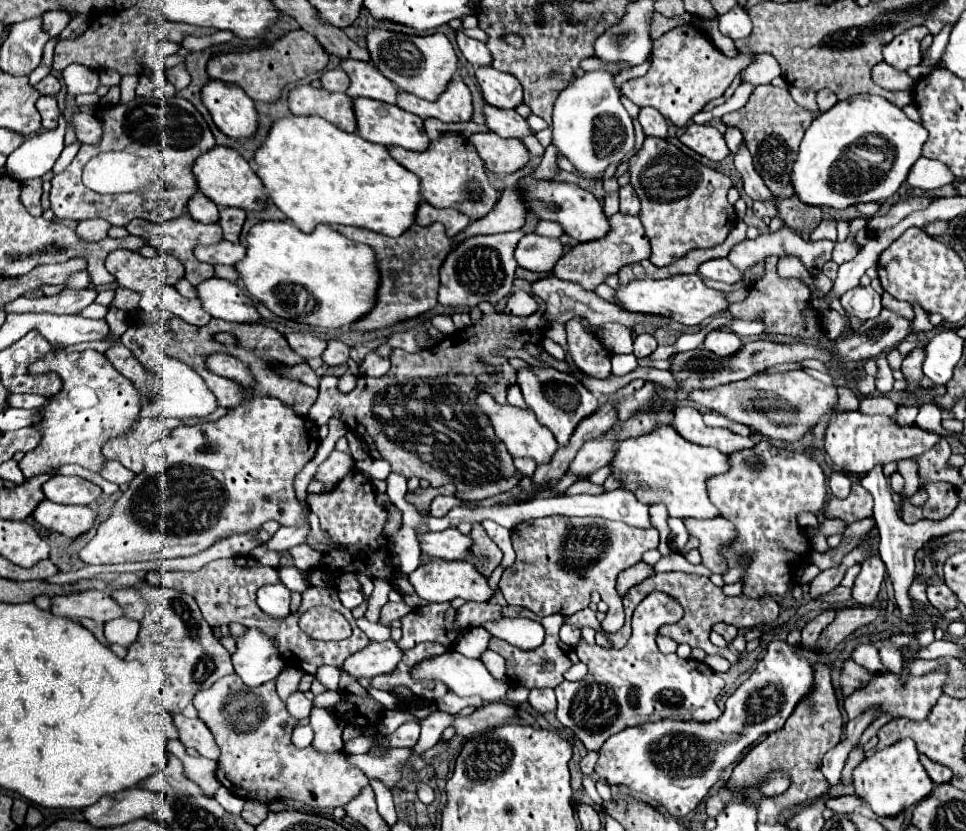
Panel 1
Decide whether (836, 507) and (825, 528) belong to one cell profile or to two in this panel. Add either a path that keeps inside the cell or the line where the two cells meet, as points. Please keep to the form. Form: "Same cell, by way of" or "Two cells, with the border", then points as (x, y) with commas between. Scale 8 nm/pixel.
Two cells, with the border (826, 519), (843, 520), (843, 522), (845, 522), (845, 524), (847, 525)

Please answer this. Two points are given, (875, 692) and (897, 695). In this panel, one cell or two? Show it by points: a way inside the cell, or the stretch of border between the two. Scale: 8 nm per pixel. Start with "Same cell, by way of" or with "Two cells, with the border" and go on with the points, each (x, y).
Same cell, by way of (884, 694)

